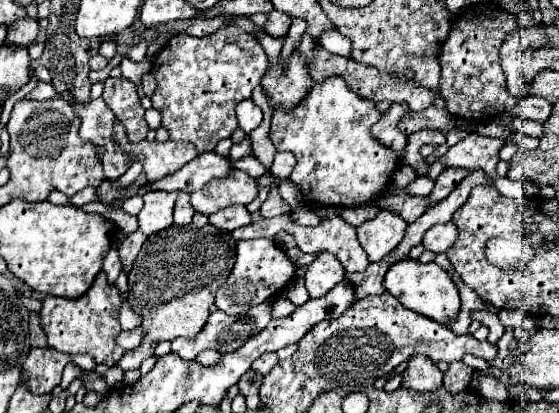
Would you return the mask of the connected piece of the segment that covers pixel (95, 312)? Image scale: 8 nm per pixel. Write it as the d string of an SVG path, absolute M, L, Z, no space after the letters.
M102 271L94 285L80 299L58 299L46 297L44 307L40 311L40 323L48 337L48 347L62 353L88 353L96 363L104 363L108 367L120 361L120 355L126 353L116 343L116 337L122 333L118 311L122 305L120 291L106 281L106 273Z

